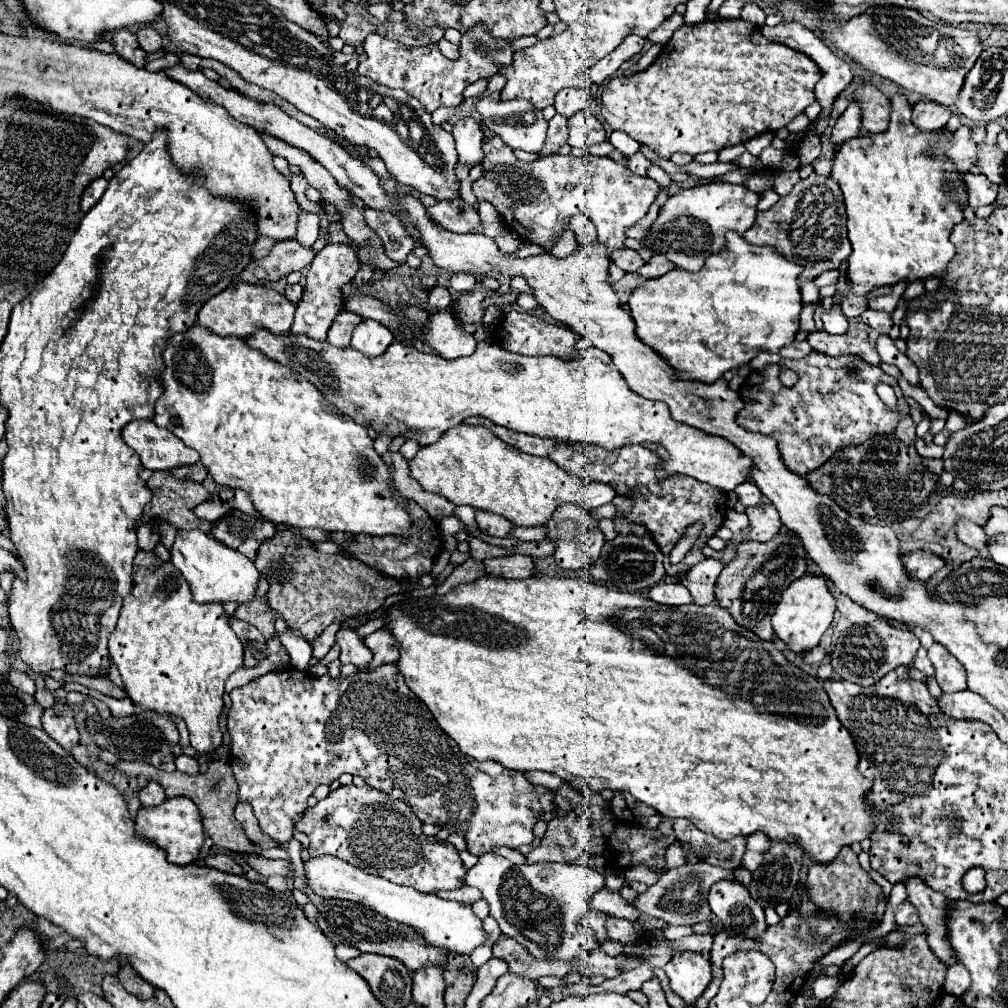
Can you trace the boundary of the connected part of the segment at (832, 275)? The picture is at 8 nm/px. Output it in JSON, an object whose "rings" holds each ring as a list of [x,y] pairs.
{"rings":[[[828,270],[822,273],[820,276],[815,278],[813,282],[819,288],[824,286],[834,285],[839,278],[839,271],[838,270]]]}

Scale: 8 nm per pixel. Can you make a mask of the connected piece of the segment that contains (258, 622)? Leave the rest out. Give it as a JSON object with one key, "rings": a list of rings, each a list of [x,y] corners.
{"rings":[[[253,600],[251,604],[241,604],[237,610],[235,610],[235,616],[239,620],[245,620],[249,622],[251,626],[255,626],[265,640],[271,640],[277,632],[273,628],[273,616],[271,616],[271,608],[261,600]]]}

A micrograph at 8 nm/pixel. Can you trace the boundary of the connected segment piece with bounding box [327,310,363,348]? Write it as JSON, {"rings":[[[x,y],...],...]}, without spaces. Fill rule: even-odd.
{"rings":[[[339,312],[339,316],[333,320],[329,332],[327,332],[327,342],[337,346],[337,348],[347,348],[349,340],[351,340],[351,332],[353,328],[361,322],[363,318],[359,314],[351,314],[351,312]]]}

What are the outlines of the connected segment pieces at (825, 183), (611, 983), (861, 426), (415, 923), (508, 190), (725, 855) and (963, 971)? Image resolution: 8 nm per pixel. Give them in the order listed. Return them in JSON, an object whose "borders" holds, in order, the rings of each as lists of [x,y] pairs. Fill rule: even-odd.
{"borders":[[[[811,174],[805,180],[799,180],[793,190],[779,198],[779,202],[769,208],[767,212],[759,212],[755,218],[755,224],[743,234],[747,242],[759,244],[759,246],[775,246],[779,248],[789,260],[805,266],[805,272],[799,280],[799,284],[809,282],[819,272],[811,272],[811,268],[825,258],[831,252],[837,252],[837,262],[841,264],[851,254],[851,244],[847,238],[847,214],[843,204],[841,188],[835,180]]],[[[641,964],[633,970],[625,970],[621,972],[617,978],[611,978],[611,980],[605,980],[601,984],[601,990],[603,992],[619,992],[619,994],[627,994],[629,990],[639,990],[643,982],[651,980],[655,974],[653,970],[647,966],[647,964]]],[[[811,352],[801,360],[781,360],[781,364],[753,370],[739,390],[745,408],[737,416],[737,424],[745,430],[759,430],[765,436],[775,438],[787,468],[801,476],[823,466],[835,450],[847,444],[861,444],[861,440],[867,440],[867,436],[873,434],[891,434],[897,422],[909,416],[909,406],[897,388],[897,380],[879,366],[869,364],[857,366],[857,376],[849,376],[847,364],[853,364],[853,356],[831,358],[821,352]],[[781,368],[791,368],[799,374],[799,382],[793,388],[781,386]],[[879,382],[895,388],[899,412],[891,412],[875,394]]],[[[335,856],[311,858],[309,862],[305,862],[305,872],[307,872],[309,886],[321,898],[341,898],[341,900],[359,902],[375,912],[381,912],[389,920],[395,920],[419,930],[429,944],[443,946],[459,954],[471,954],[479,944],[485,942],[483,922],[473,914],[471,904],[443,900],[435,894],[413,892],[413,888],[391,884],[389,880],[383,880],[379,876],[369,876],[361,868],[351,866]]],[[[497,136],[483,140],[483,152],[483,176],[473,182],[477,200],[491,202],[507,228],[545,250],[553,248],[551,236],[561,236],[567,220],[575,214],[585,214],[595,224],[599,240],[609,252],[623,248],[625,230],[647,214],[659,192],[655,180],[635,176],[621,162],[613,162],[607,156],[575,158],[571,154],[549,154],[527,164],[517,160],[513,150]],[[569,182],[575,184],[573,190],[565,188]]],[[[679,818],[673,820],[673,830],[681,844],[689,844],[691,850],[699,856],[699,860],[721,866],[721,868],[737,868],[741,866],[745,840],[743,836],[737,836],[735,840],[717,840],[711,834],[699,832],[691,822]]],[[[957,962],[947,969],[945,984],[947,984],[947,992],[951,992],[957,998],[963,998],[963,994],[971,986],[970,973],[963,964]]]]}

